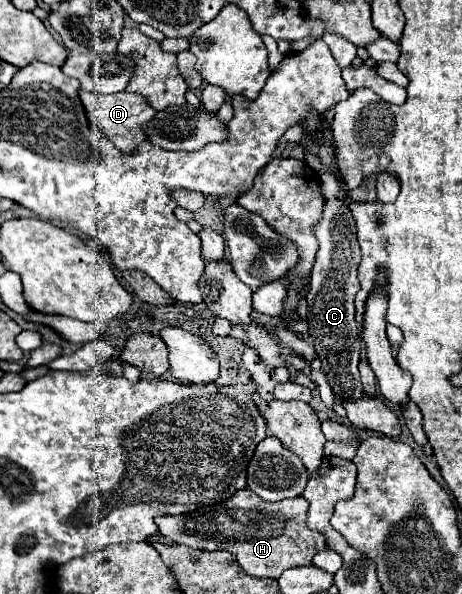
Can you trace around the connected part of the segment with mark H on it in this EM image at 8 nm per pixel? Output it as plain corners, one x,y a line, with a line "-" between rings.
245,488
239,490
233,498
215,504
205,506
201,510
195,510
193,514
179,514
179,516
157,516
155,524
159,528
159,534
175,544
185,544
197,550
227,550
231,552
241,568
255,578
279,578
283,570
293,566
309,566
315,552
325,550
327,542
321,532
313,532
307,528
307,510
309,504
303,496
291,498
291,500
279,500
279,502
265,502
261,500
253,490

